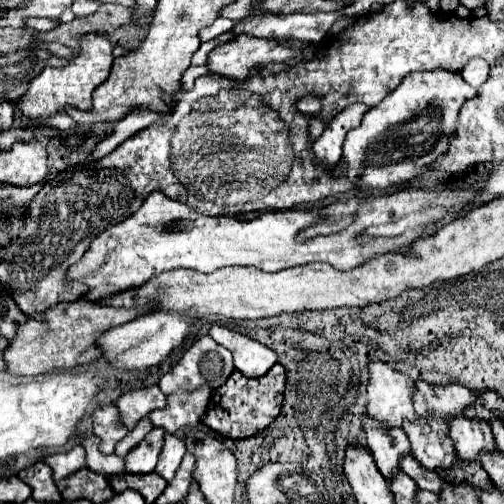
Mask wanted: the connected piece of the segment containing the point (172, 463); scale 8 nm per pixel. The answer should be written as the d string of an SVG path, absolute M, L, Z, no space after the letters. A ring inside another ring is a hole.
M166 433L164 449L162 449L162 453L160 453L160 461L158 461L158 465L156 465L154 471L156 471L160 477L164 477L166 481L172 481L176 469L180 467L180 461L182 461L184 453L186 453L184 441L182 441L178 435Z

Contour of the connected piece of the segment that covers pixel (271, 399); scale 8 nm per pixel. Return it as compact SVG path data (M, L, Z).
M276 363L266 375L256 379L244 377L240 371L234 371L228 377L228 381L214 391L214 397L210 399L210 409L206 409L206 417L202 417L202 423L206 423L222 437L230 439L252 437L256 431L266 429L278 417L282 407L284 385L286 385L286 375L280 363Z

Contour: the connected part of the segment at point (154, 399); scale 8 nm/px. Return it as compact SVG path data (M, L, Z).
M156 385L128 391L128 393L120 395L120 399L116 403L118 413L120 413L120 421L126 425L128 431L132 431L136 427L136 423L142 417L146 417L150 411L162 409L164 405L166 405L166 397Z

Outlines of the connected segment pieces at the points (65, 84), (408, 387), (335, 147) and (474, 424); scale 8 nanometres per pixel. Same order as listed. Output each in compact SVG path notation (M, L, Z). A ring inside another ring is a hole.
M94 33L82 37L80 53L74 59L70 59L70 63L66 63L64 67L46 67L46 69L42 69L42 73L38 77L34 77L34 81L30 81L26 93L18 99L20 111L26 117L46 119L54 129L62 129L62 131L74 129L76 123L62 111L64 105L72 105L82 111L90 111L92 91L108 79L112 61L114 61L112 43L106 37L94 35Z
M372 359L368 363L368 375L368 415L386 421L390 427L400 427L402 419L414 421L418 417L410 399L414 381L406 373L394 369L380 359Z
M354 103L346 109L342 109L324 129L324 133L316 139L314 143L314 153L316 159L330 163L332 167L338 165L340 157L342 157L342 145L346 139L346 133L354 127L360 125L362 115L368 111L366 105L362 103Z
M464 415L446 421L450 437L456 445L456 453L464 461L480 461L480 451L494 451L494 437L488 421L470 421Z

